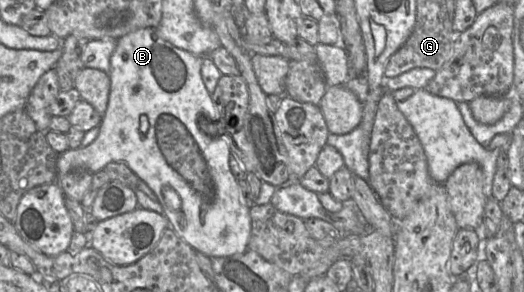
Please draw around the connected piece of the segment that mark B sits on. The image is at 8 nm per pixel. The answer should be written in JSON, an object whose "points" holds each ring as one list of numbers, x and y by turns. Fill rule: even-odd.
{"points":[[140,28,117,39,110,58,109,100,98,126,99,133,87,147,68,149,58,155,57,179,74,170,94,174,110,162,123,162,155,193,169,227,179,238,209,258,227,257,248,249,250,208,244,204,238,182,230,170,229,144,225,138,217,136,219,113,203,83,201,63,202,57,161,39,154,28],[167,186,178,193,180,209,172,209,166,203,162,189]]}

